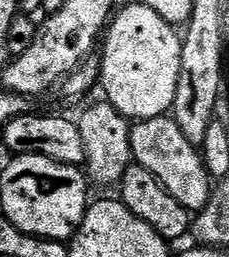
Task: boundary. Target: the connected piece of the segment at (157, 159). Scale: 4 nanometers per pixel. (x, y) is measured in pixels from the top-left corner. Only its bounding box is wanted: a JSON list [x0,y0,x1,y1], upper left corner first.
[130,115,212,213]

